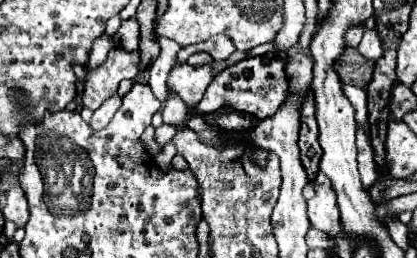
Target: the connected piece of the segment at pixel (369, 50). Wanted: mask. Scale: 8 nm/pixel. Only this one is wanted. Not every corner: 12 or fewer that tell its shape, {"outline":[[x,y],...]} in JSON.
{"outline":[[376,28],[364,32],[358,52],[364,58],[378,60],[382,42]]}

